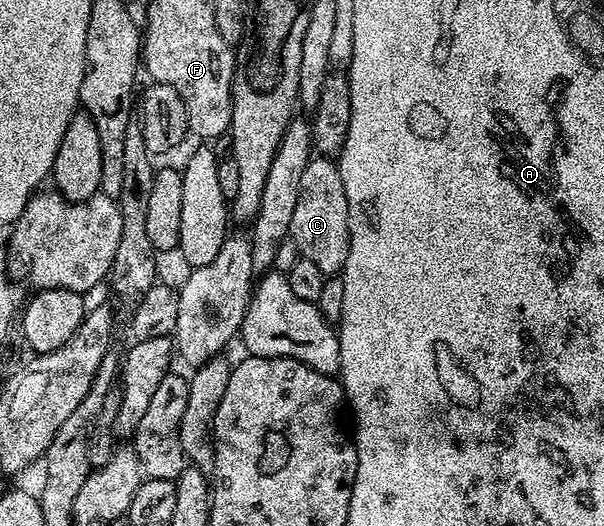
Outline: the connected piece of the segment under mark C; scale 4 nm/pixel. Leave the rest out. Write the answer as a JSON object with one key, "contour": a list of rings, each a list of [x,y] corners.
{"contour":[[[310,158],[307,169],[303,169],[289,233],[295,239],[300,258],[315,261],[326,277],[336,276],[344,267],[349,252],[349,206],[340,166],[332,158]]]}

